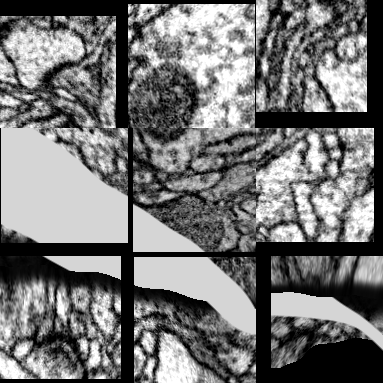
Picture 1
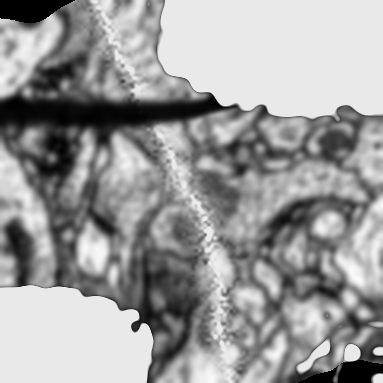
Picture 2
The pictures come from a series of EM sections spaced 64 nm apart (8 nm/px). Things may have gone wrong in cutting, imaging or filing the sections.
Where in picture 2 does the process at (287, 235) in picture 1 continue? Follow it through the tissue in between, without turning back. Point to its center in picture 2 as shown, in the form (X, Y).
(93, 247)

